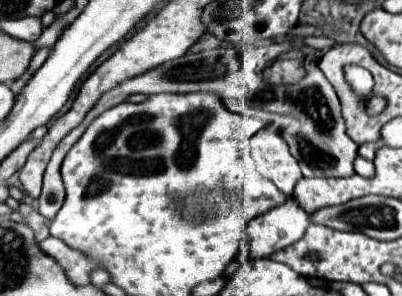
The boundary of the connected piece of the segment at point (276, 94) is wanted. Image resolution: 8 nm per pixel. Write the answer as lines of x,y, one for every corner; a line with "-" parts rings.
216,48
216,50
204,50
198,54
184,54
178,60
166,62
158,68
154,68
152,72
146,72
142,76
136,76
116,88
112,88
110,92
106,92
98,104
88,112
88,116
84,118
84,122
74,128
54,150
50,164
46,168
44,174
44,188
40,194
40,214
46,218
54,218
56,212
62,208
64,204
64,184
60,178
60,164
66,156
66,152
76,144
76,140
84,134
84,130
90,126
90,122
100,116
104,110
124,102
130,94
162,94
162,92
170,92
170,94
186,94
186,92
210,92
216,94
224,106
230,112
242,114
242,106
250,106
248,114
256,116
260,120
268,120
268,126
276,126
282,134
282,138
286,140
286,144
290,144
290,152
292,156
298,160
302,174
304,176
352,176
354,174
354,156
356,156
356,142
346,134
346,126
344,126
344,118
340,112
340,100
332,88
332,84
324,78
324,74
318,70
318,60
316,58
308,58
308,74
304,80
300,80
298,84
290,84
290,86
270,86
264,84
262,80
252,80
246,82
240,76
240,68
238,68
238,52
232,56
234,60
230,60
230,54
226,48

